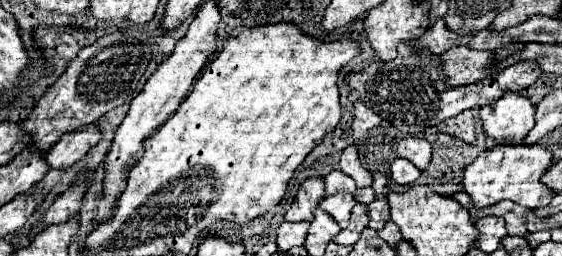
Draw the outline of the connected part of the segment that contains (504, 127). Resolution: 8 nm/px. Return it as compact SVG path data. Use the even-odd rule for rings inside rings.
M507 91L499 101L491 103L491 105L483 105L481 111L479 111L479 117L483 121L485 135L491 137L495 143L499 143L499 145L519 145L535 125L535 107L521 93Z

